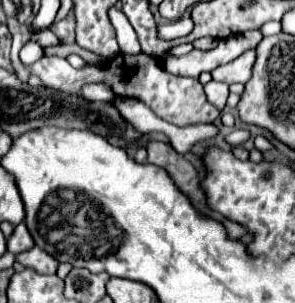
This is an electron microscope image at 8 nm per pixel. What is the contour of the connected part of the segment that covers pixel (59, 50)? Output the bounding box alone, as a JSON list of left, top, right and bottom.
[43,45,103,67]

